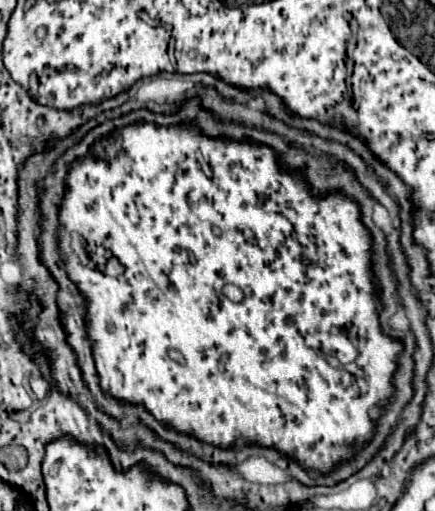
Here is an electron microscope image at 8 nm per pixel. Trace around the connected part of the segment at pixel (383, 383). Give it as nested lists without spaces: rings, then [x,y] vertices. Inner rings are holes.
[[[137,123],[121,129],[119,141],[121,141],[121,151],[113,159],[105,159],[103,155],[97,157],[97,153],[91,153],[83,161],[71,165],[67,177],[65,201],[59,215],[61,219],[59,241],[61,241],[61,257],[65,269],[89,299],[89,311],[87,311],[89,337],[95,341],[95,365],[103,391],[117,399],[145,403],[145,407],[161,423],[171,425],[181,433],[193,433],[201,441],[219,447],[229,447],[235,445],[237,439],[245,439],[247,443],[277,447],[281,453],[297,457],[297,461],[309,469],[329,471],[337,461],[349,457],[351,453],[349,449],[363,445],[371,437],[373,429],[371,429],[369,409],[385,405],[385,401],[391,397],[393,393],[391,375],[397,369],[395,359],[403,349],[399,341],[383,335],[381,327],[377,327],[379,321],[377,313],[381,309],[381,303],[377,299],[377,291],[371,283],[371,273],[369,273],[371,237],[365,225],[361,223],[361,211],[357,203],[343,193],[333,193],[327,199],[315,199],[309,195],[307,181],[299,173],[287,173],[277,165],[277,157],[273,149],[265,145],[211,139],[201,135],[201,131],[195,125],[157,127],[153,123]],[[211,227],[217,227],[221,235],[215,235]],[[303,257],[307,259],[307,263],[301,261]],[[227,283],[233,283],[243,291],[245,297],[241,303],[233,303],[223,295],[221,289]],[[355,311],[373,313],[371,323],[367,323],[367,339],[363,339],[363,343],[355,343],[355,339],[351,339],[351,335],[343,331],[343,327],[355,325],[355,321],[349,319],[349,313]],[[171,349],[183,355],[183,363],[175,361],[169,355]],[[351,391],[359,391],[357,401],[361,405],[363,414],[358,416],[351,416]]]

